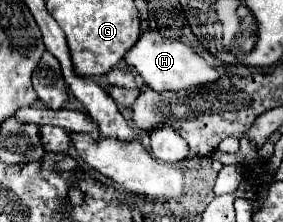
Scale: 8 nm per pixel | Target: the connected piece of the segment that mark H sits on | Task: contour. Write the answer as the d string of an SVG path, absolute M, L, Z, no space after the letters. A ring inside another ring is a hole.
M145 31L141 39L135 43L133 49L127 51L123 57L127 65L135 67L137 73L145 79L145 85L155 89L155 91L177 91L177 89L187 89L187 87L197 87L203 83L213 83L219 79L217 69L213 69L203 57L199 57L189 45L181 41L173 41L163 37L157 31Z

